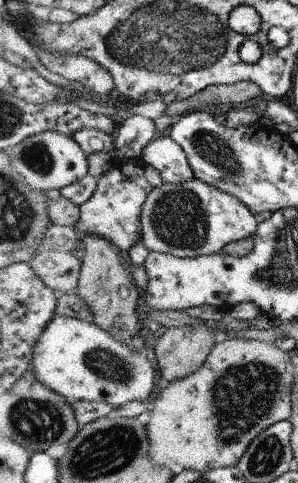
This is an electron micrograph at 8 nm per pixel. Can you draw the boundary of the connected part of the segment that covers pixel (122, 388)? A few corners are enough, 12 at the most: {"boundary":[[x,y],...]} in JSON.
{"boundary":[[57,315],[32,368],[45,387],[121,407],[152,402],[147,354]]}

